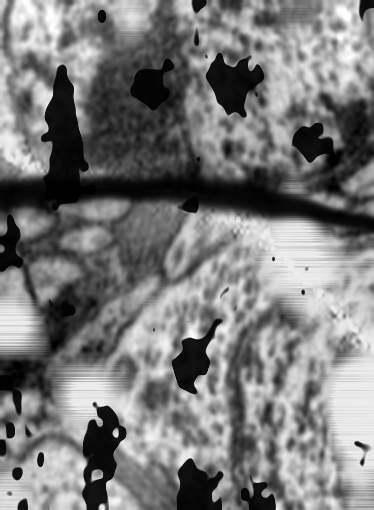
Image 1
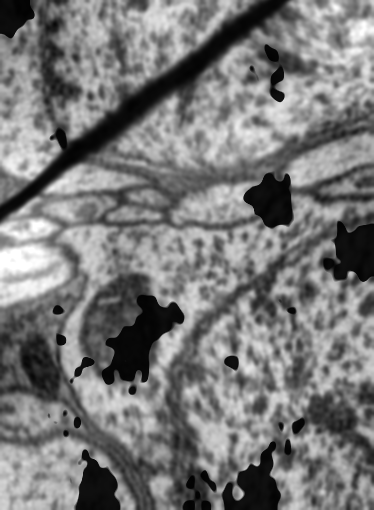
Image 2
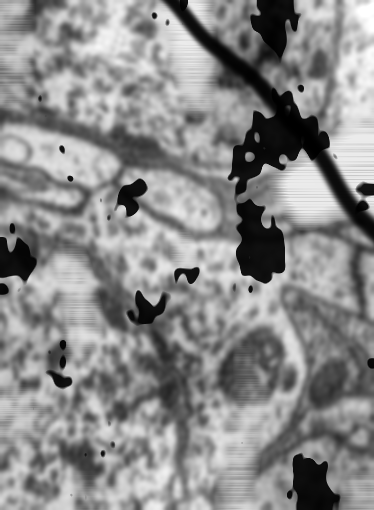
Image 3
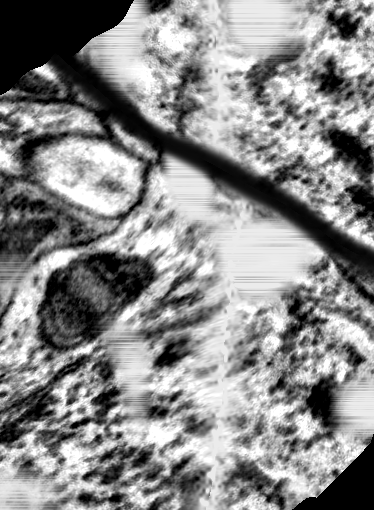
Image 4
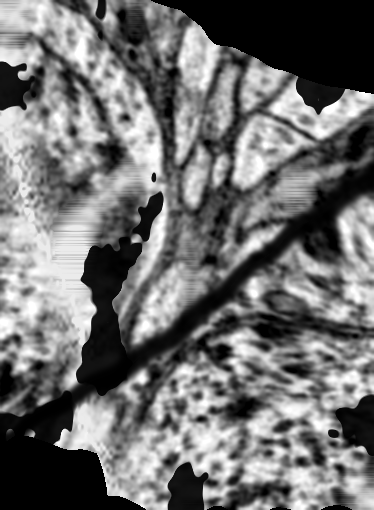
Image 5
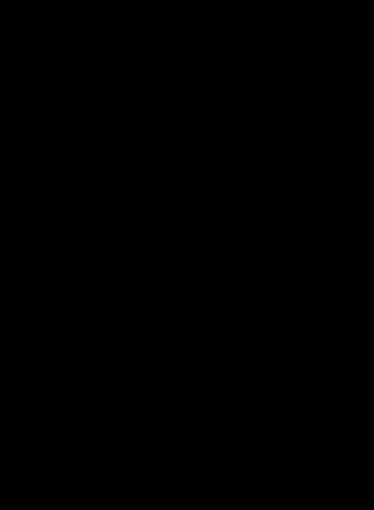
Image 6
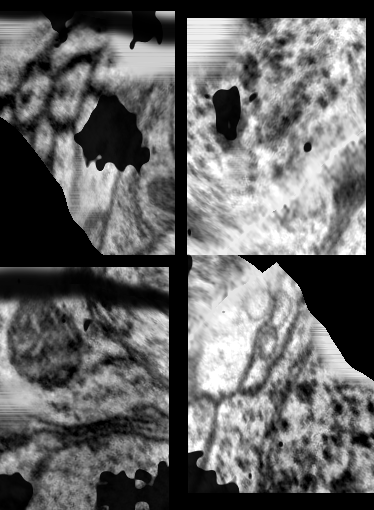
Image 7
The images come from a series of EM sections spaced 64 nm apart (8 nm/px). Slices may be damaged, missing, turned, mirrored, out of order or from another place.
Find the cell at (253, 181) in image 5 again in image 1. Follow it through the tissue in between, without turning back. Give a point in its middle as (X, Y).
(48, 275)

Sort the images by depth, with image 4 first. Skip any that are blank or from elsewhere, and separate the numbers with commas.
4, 2, 7, 3, 5, 1

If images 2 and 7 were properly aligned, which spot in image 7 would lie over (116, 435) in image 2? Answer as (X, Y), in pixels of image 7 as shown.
(105, 416)

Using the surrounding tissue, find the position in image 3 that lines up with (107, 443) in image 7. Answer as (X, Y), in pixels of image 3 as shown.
(275, 467)

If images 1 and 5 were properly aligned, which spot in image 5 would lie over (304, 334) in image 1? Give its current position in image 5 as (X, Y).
(233, 372)

